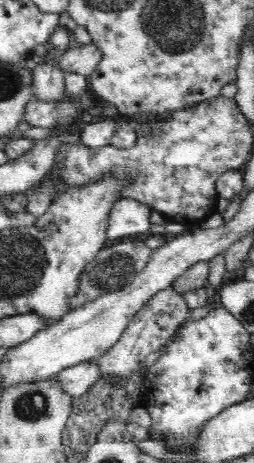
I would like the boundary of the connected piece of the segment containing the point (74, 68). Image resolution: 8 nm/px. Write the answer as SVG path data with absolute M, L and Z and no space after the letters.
M91 42L81 46L68 47L59 58L55 58L53 65L57 65L61 72L77 73L89 76L101 60L101 51Z

